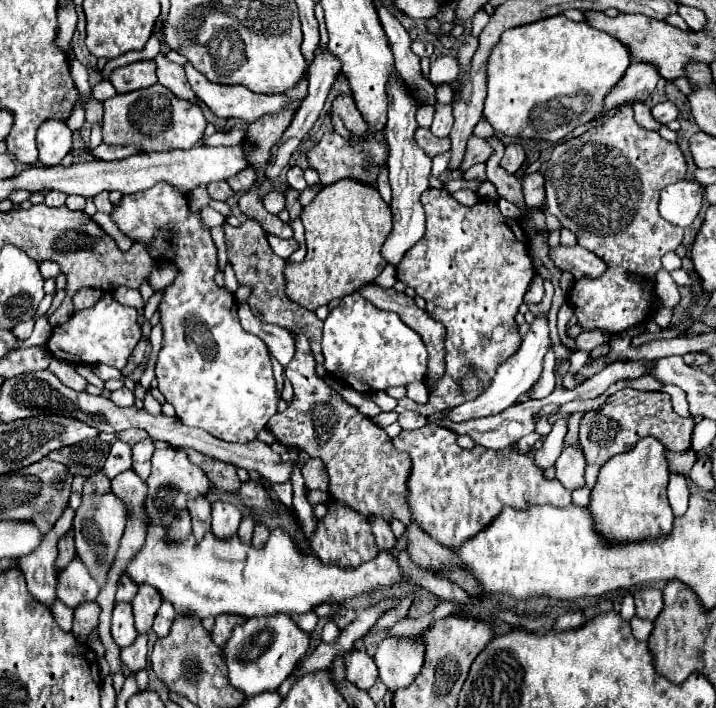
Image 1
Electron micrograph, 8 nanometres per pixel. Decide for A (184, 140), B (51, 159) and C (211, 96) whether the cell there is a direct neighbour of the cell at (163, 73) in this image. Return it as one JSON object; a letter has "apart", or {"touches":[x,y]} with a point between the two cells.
{"A":{"touches":[175,94]},"B":"apart","C":{"touches":[189,84]}}

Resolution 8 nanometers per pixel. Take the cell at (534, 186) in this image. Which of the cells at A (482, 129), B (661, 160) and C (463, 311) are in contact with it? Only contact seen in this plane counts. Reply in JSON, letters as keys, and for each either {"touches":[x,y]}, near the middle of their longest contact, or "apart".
{"A":"apart","B":{"touches":[544,189]},"C":"apart"}

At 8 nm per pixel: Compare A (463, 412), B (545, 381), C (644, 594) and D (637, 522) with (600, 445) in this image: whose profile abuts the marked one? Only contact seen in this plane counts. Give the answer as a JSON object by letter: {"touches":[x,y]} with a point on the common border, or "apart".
{"A":"apart","B":"apart","C":"apart","D":{"touches":[635,444]}}

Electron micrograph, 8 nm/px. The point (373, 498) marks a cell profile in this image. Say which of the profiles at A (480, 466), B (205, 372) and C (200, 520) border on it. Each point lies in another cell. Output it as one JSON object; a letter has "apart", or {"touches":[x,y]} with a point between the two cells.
{"A":{"touches":[407,476]},"B":{"touches":[270,418]},"C":"apart"}

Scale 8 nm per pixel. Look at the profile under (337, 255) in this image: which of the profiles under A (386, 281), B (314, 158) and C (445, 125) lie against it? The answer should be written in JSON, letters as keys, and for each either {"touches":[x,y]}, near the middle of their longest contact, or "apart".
{"A":{"touches":[380,272]},"B":{"touches":[351,178]},"C":"apart"}

